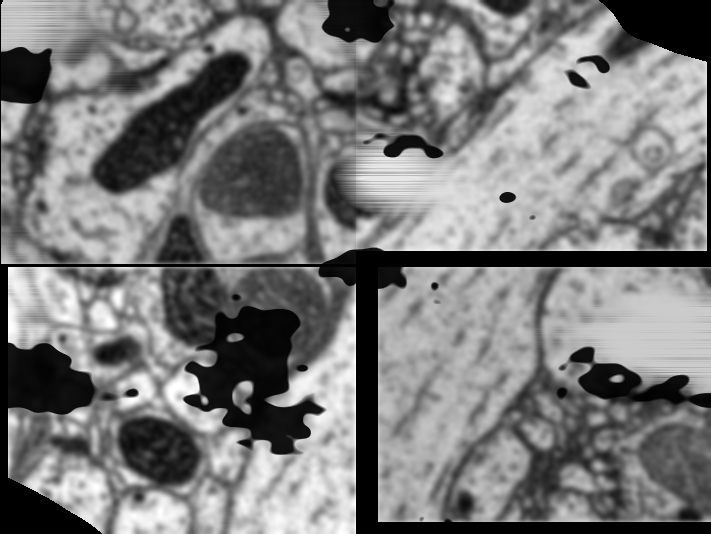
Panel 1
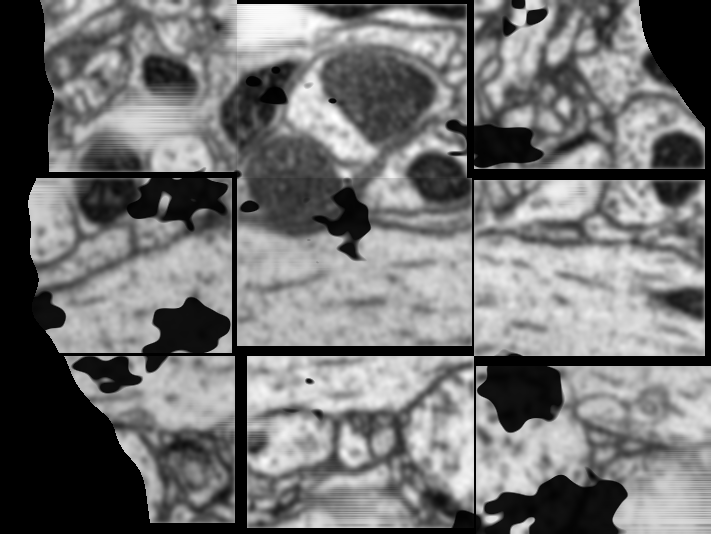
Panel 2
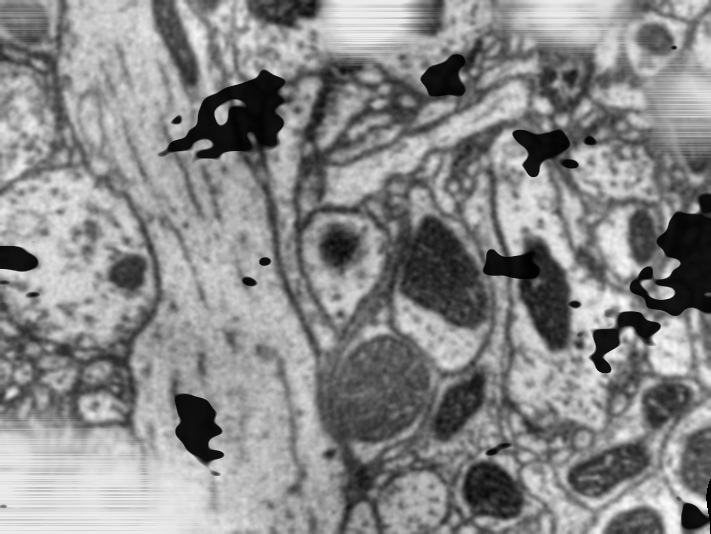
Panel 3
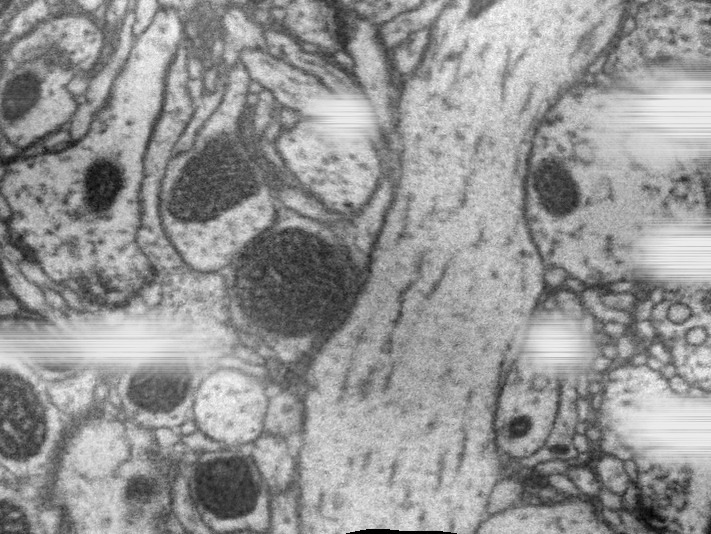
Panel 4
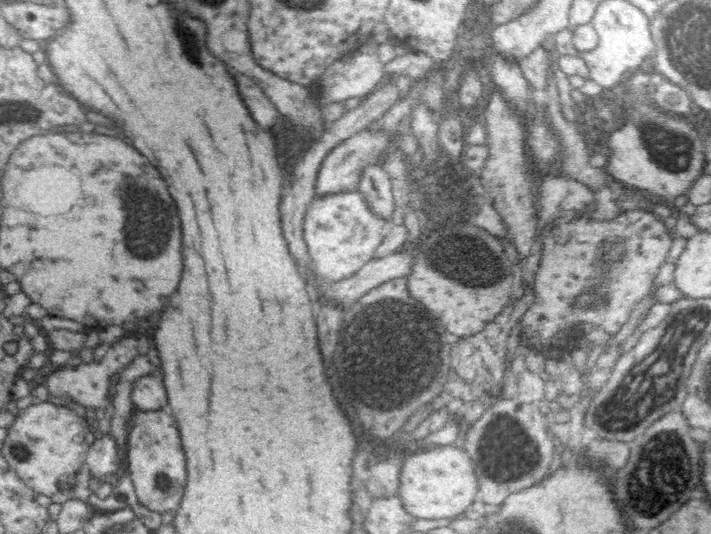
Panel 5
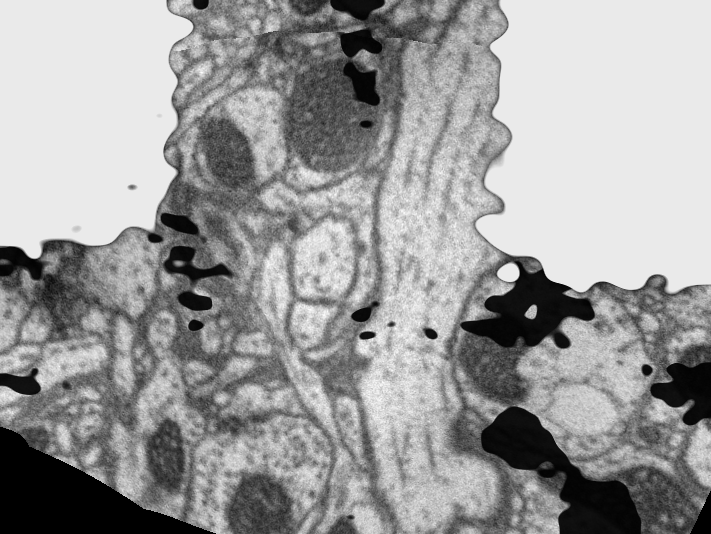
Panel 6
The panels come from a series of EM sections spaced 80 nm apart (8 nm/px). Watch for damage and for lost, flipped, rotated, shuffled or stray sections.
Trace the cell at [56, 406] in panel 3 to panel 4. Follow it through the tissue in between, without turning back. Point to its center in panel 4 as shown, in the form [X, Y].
[592, 302]

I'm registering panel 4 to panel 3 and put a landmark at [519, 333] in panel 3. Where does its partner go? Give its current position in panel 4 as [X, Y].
[135, 221]

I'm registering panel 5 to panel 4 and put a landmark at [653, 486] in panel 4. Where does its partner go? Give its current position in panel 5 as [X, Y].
[30, 528]

